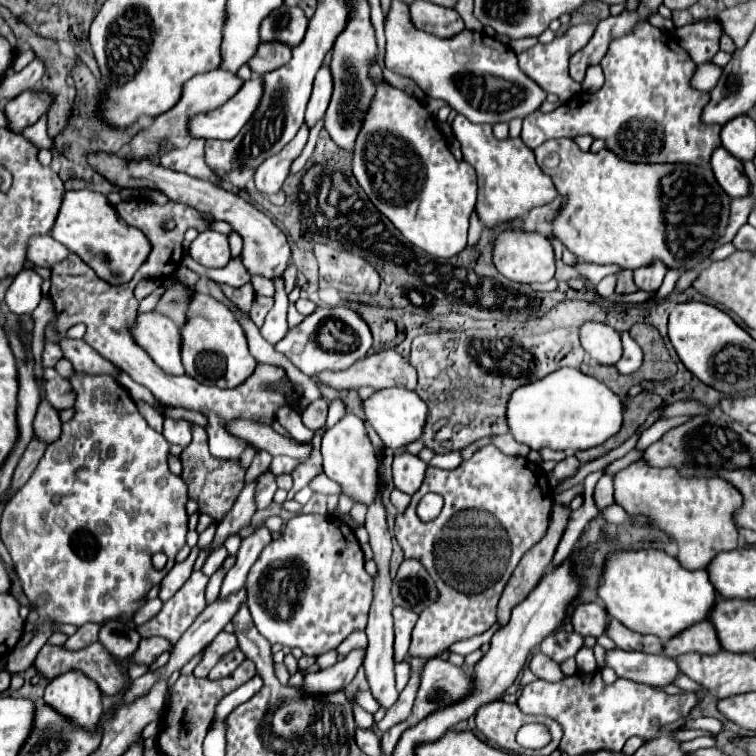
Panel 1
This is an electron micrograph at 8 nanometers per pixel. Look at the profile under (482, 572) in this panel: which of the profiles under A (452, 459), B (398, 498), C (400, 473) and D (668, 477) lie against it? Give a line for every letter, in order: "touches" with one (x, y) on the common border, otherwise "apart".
A: touches (444, 468)
B: touches (406, 507)
C: touches (422, 481)
D: apart

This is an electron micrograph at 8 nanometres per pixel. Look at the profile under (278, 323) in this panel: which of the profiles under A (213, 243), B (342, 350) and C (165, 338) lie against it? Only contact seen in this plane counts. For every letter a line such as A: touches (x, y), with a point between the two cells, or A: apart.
A: apart
B: touches (282, 338)
C: apart

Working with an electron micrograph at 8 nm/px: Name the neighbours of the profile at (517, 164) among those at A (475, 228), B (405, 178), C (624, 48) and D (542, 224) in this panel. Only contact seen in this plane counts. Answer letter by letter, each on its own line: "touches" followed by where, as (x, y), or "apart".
A: touches (479, 218)
B: touches (476, 181)
C: touches (525, 145)
D: touches (540, 206)

